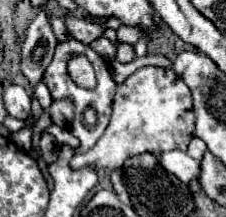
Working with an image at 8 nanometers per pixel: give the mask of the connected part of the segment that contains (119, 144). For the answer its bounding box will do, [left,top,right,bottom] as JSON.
[71,67,193,169]

